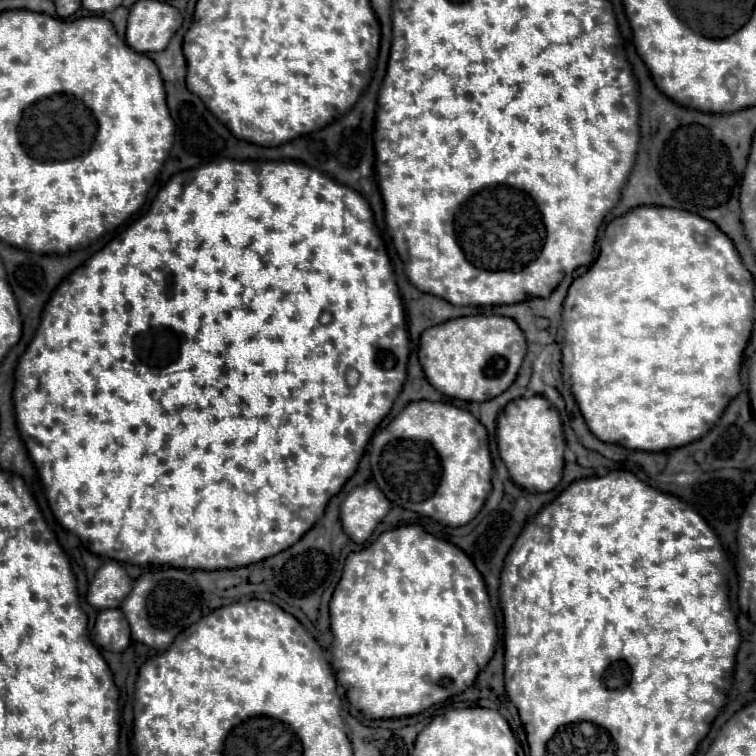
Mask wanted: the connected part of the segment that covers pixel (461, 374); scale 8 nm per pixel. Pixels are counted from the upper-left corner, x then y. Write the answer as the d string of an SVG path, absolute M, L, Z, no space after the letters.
M471 315L449 319L421 335L419 361L429 383L443 395L463 401L487 401L503 393L517 377L527 353L519 325L509 317Z

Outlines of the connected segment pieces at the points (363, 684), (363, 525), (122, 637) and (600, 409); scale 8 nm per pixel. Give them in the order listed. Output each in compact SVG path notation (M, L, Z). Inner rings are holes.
M403 525L395 527L391 531L381 533L371 545L367 545L361 551L355 551L347 557L345 567L343 567L343 577L335 587L335 593L329 603L329 615L331 615L331 633L334 642L332 647L333 670L336 679L346 688L346 696L349 703L359 709L365 717L369 719L391 719L391 717L409 717L423 713L431 705L437 705L449 697L455 697L463 693L477 677L477 673L489 663L495 651L495 639L497 639L497 625L493 619L491 603L485 591L485 583L481 573L475 569L473 561L455 545L443 539L433 537L427 533L421 525Z
M373 481L359 485L341 503L343 529L355 543L365 543L389 509L391 503Z
M103 609L97 615L97 623L91 637L97 647L119 653L131 643L131 629L119 609Z
M635 207L613 219L601 239L601 251L589 271L577 277L563 301L563 342L561 373L571 385L591 433L605 441L639 451L667 451L701 439L725 411L729 401L740 393L740 368L745 347L753 327L753 277L743 265L733 241L711 221L681 209L669 207Z

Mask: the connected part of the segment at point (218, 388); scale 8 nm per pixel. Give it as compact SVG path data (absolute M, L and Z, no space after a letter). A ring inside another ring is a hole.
M215 161L207 163L197 169L181 171L173 175L151 199L149 209L141 211L135 215L135 221L127 221L127 227L123 229L123 235L119 233L115 239L111 239L101 251L93 254L83 265L77 267L55 291L55 295L49 299L43 311L41 325L35 333L35 339L19 359L19 365L15 369L15 389L13 389L13 401L15 401L15 415L17 415L17 429L19 435L29 451L31 461L35 463L39 477L43 481L49 505L57 517L57 521L71 533L75 533L81 543L91 551L101 557L113 559L113 561L123 561L123 563L133 563L133 565L173 565L181 569L203 569L203 571L213 571L213 569L235 569L235 567L245 567L252 563L259 563L265 557L273 557L281 551L285 551L289 545L297 543L313 525L315 521L323 515L325 505L333 495L341 491L345 481L355 473L359 461L365 453L365 445L369 443L373 436L373 431L377 425L383 421L383 417L389 413L393 401L397 399L403 381L405 381L405 367L409 359L409 337L407 337L407 327L405 327L405 309L403 301L397 289L397 283L393 283L393 269L387 257L387 251L383 247L381 237L375 231L373 225L373 213L369 209L369 203L353 189L333 181L331 177L309 169L301 163L295 161ZM323 311L329 311L333 315L333 321L329 325L319 323L319 315ZM353 367L361 371L359 385L351 387L345 383L345 371Z

